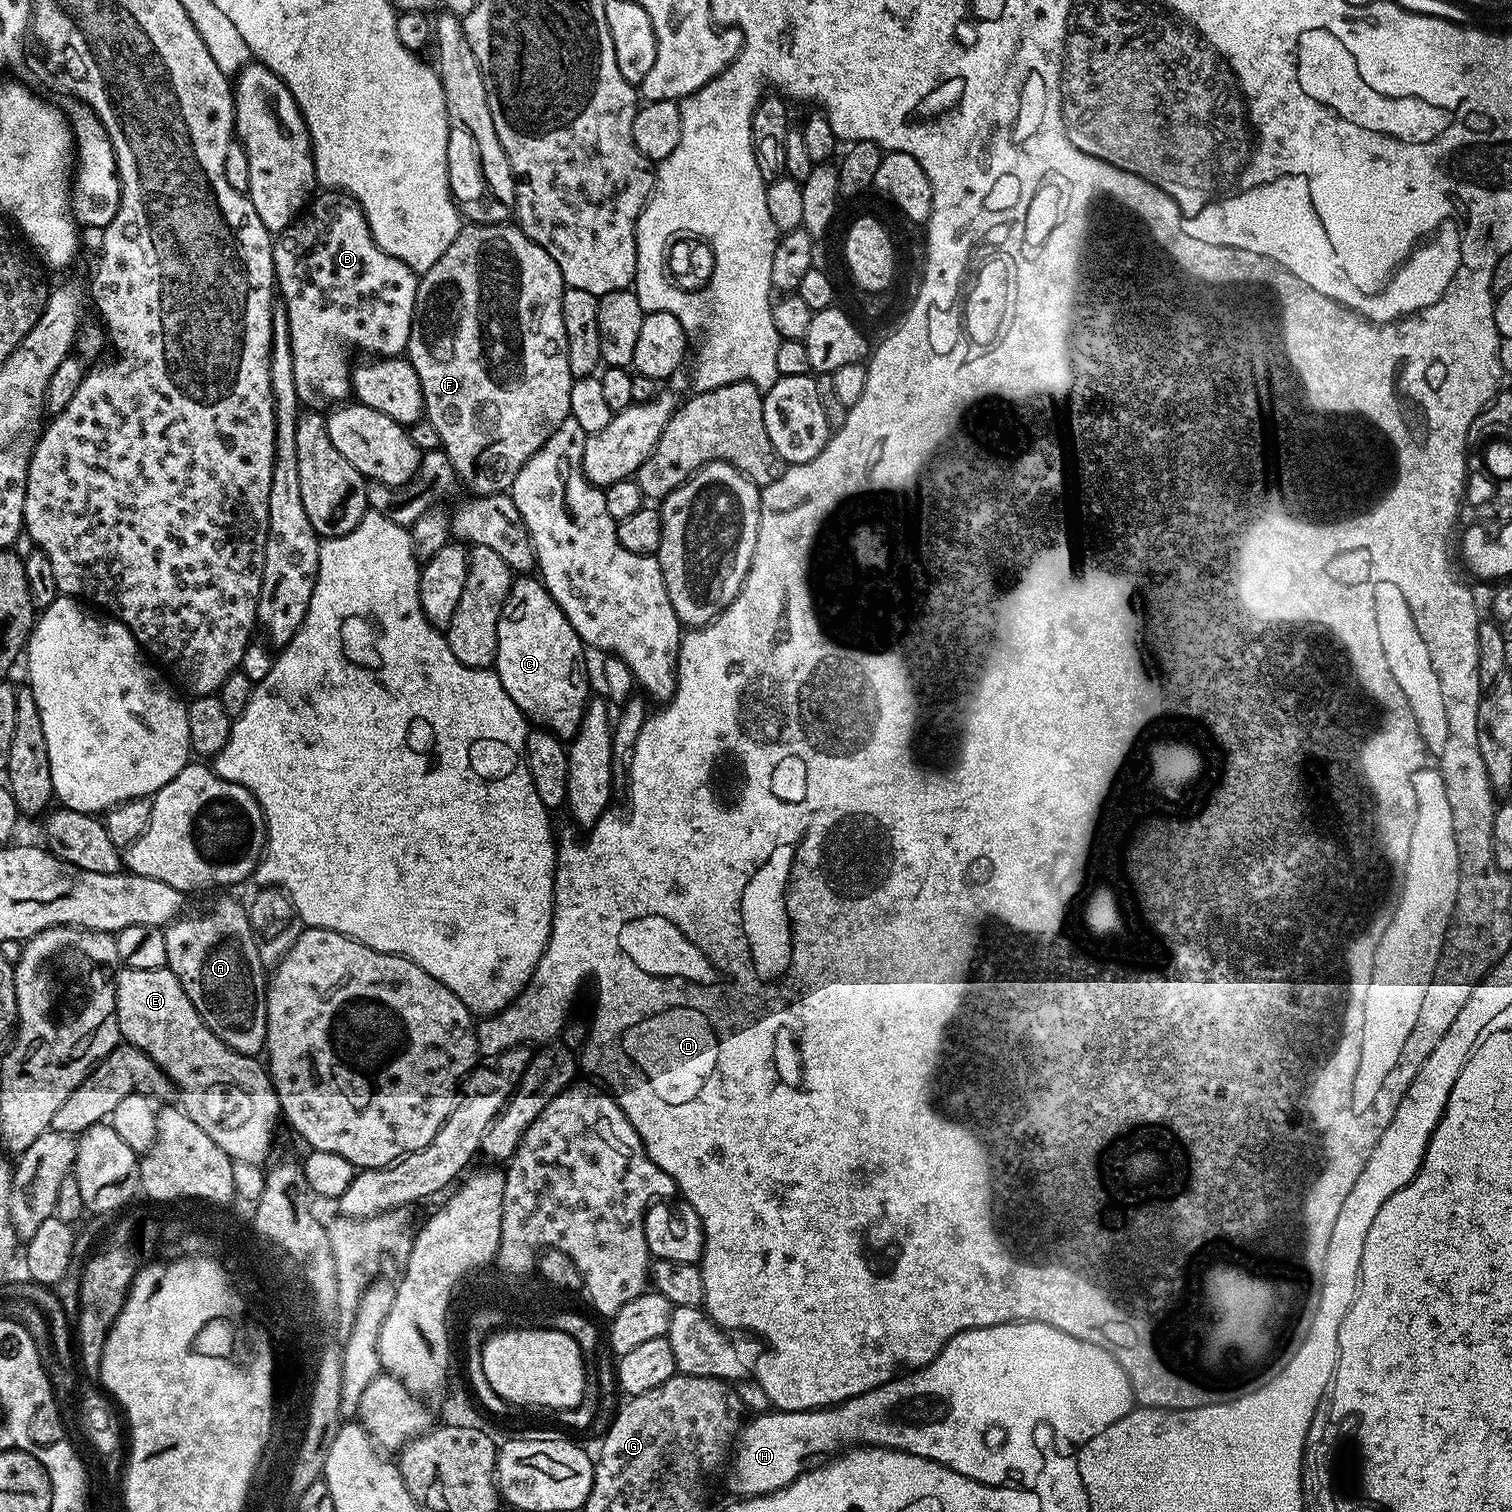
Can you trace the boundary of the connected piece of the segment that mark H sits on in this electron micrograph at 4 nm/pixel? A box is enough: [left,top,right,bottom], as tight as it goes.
[734,1320,1133,1498]

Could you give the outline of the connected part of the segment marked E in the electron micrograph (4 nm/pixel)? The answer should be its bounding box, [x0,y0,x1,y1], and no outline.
[116,966,282,1165]

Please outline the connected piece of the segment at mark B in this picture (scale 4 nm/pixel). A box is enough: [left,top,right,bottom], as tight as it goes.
[272,190,418,410]

